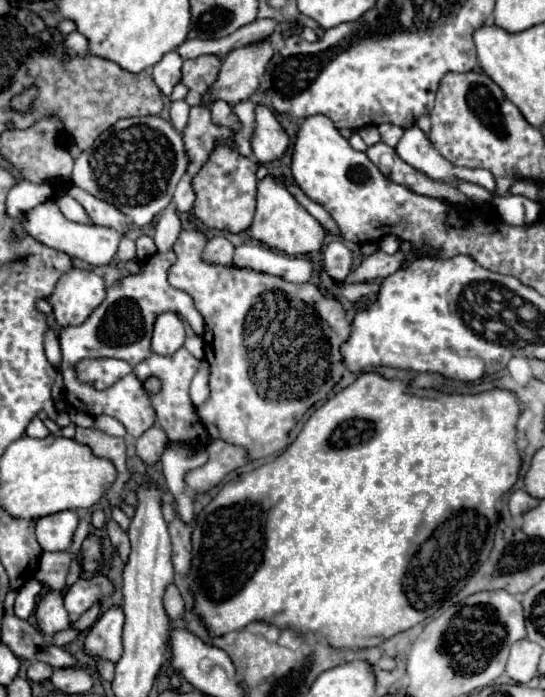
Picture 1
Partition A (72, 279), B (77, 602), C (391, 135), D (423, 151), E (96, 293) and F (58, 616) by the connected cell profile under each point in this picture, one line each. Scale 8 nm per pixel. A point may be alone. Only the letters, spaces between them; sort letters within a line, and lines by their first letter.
A E
B
C
D
F

